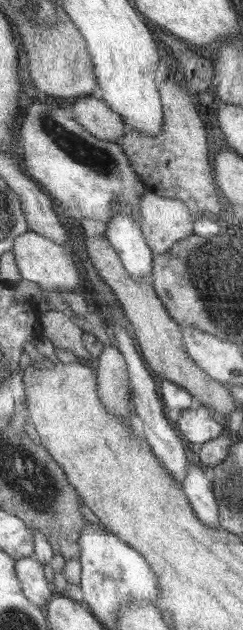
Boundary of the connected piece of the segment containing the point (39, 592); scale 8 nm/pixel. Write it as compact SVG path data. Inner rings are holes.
M24 557L16 561L16 575L20 577L22 585L24 585L24 593L30 597L32 603L46 607L54 595L54 587L48 581L48 577L44 575L46 569L44 565L38 563L38 559L34 557Z

